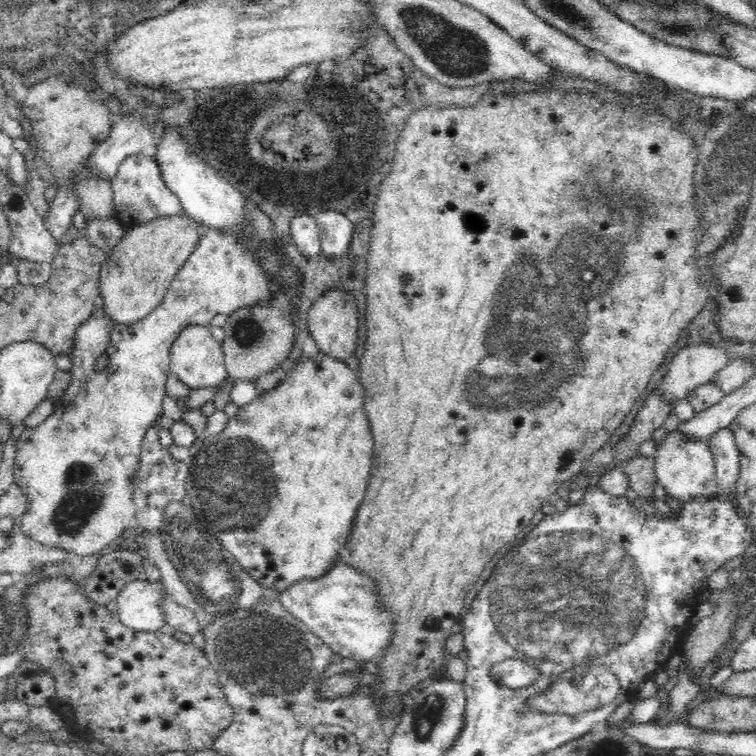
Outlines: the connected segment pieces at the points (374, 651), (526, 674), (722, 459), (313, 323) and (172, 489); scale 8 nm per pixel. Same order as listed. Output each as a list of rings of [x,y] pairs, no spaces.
[[[342,562],[332,563],[321,575],[301,578],[279,591],[281,604],[336,654],[364,663],[379,655],[391,636],[389,612],[381,610],[373,582]]]
[[[509,658],[492,667],[492,678],[513,689],[530,686],[540,678],[540,669],[525,659]]]
[[[728,426],[717,430],[709,438],[709,447],[715,459],[718,492],[734,500],[740,460],[732,429]]]
[[[332,288],[318,295],[310,305],[307,326],[319,351],[342,361],[353,362],[356,342],[358,342],[357,317],[356,301],[350,292]]]
[[[150,425],[144,433],[139,458],[140,468],[138,468],[138,474],[133,480],[133,501],[138,508],[135,523],[137,528],[142,526],[140,532],[148,531],[152,535],[162,537],[162,528],[165,524],[162,518],[163,508],[167,502],[181,501],[184,494],[187,493],[185,482],[189,476],[190,464],[175,460],[170,456],[167,447],[160,442],[158,431],[156,426]]]

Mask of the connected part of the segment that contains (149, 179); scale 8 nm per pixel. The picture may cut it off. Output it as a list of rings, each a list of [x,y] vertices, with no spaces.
[[[142,153],[127,156],[111,180],[114,216],[129,230],[159,216],[184,213],[178,197],[163,183],[157,162]]]

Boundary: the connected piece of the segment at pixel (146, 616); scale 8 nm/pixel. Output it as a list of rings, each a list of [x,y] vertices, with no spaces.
[[[136,579],[125,584],[117,596],[118,617],[124,625],[142,632],[159,631],[164,624],[164,596],[167,590],[161,579]]]

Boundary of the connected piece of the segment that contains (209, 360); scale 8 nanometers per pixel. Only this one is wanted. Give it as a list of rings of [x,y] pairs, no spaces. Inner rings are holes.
[[[196,325],[180,330],[170,350],[170,371],[191,390],[220,386],[227,378],[225,368],[223,346],[217,342],[209,327]]]

